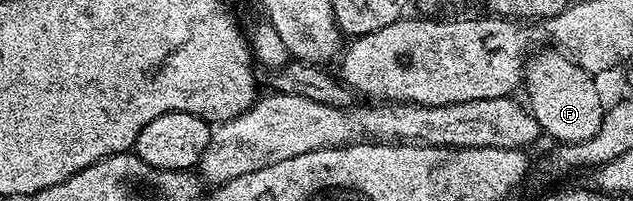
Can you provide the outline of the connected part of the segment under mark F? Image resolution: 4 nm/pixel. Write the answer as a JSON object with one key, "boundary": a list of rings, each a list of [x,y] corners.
{"boundary":[[[548,49],[524,63],[523,91],[529,97],[528,109],[542,131],[554,138],[554,143],[591,140],[591,136],[595,136],[595,132],[599,130],[606,112],[606,107],[601,106],[601,94],[593,83],[596,82],[594,75],[575,65],[560,49]]]}

